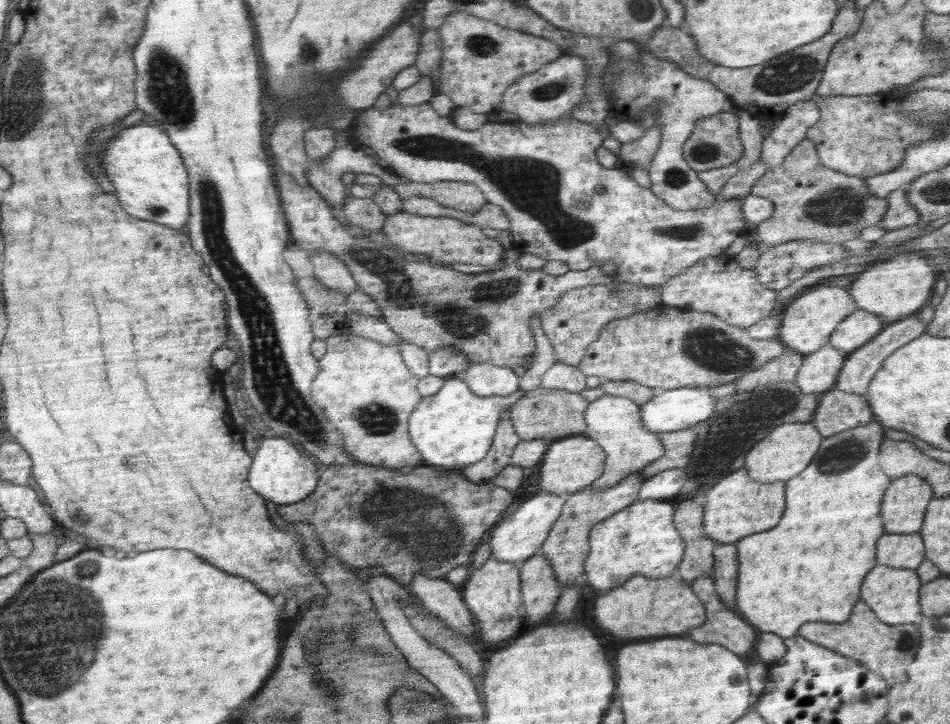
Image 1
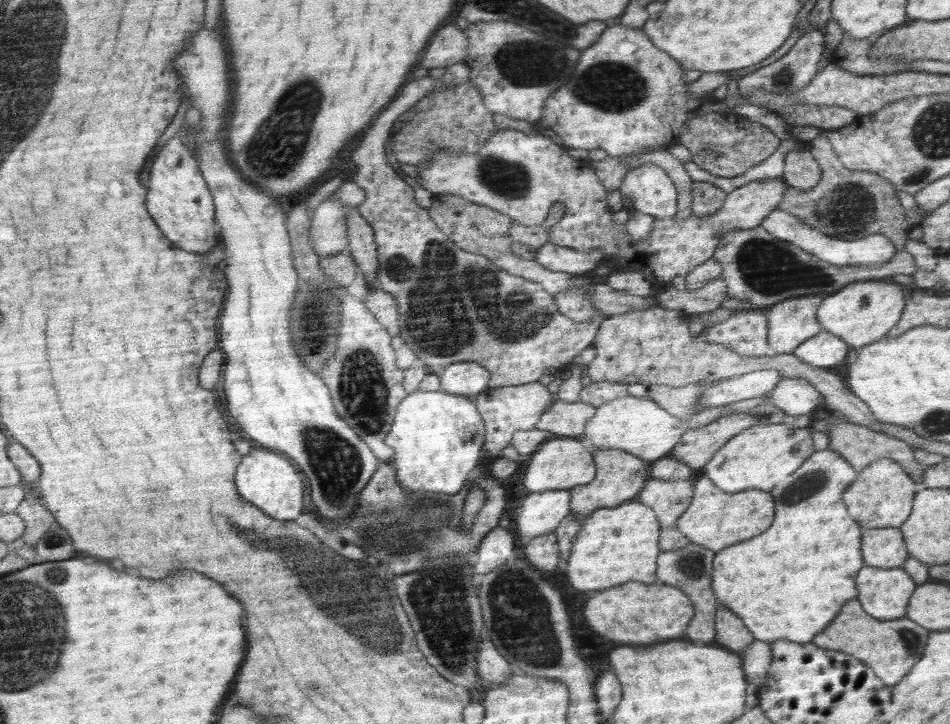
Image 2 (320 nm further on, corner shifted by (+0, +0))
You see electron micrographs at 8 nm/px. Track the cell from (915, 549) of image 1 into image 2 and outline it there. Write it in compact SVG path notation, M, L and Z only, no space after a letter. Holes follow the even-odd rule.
M896 527L863 531L861 554L865 565L878 568L898 568L910 557L903 534Z

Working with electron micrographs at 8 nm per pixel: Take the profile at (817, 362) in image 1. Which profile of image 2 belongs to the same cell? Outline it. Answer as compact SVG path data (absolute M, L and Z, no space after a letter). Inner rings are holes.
M805 378L781 379L768 400L790 416L812 412L823 398Z

